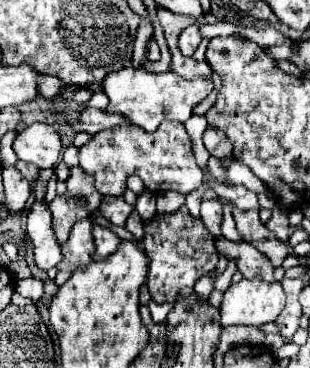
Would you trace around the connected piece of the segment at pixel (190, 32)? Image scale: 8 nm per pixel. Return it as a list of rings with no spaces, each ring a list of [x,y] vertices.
[[[190,25],[190,27],[186,27],[186,29],[182,31],[178,47],[180,47],[182,55],[192,57],[192,55],[194,55],[194,51],[198,49],[200,41],[202,41],[202,37],[200,37],[200,31],[198,31],[198,25]]]

